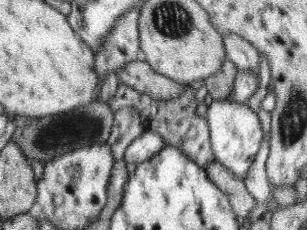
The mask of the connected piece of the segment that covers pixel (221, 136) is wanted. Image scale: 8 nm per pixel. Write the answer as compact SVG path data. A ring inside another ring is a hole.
M228 99L213 100L208 106L206 113L207 127L209 128L209 136L211 141L212 153L215 155L215 159L220 162L228 171L232 171L238 179L243 179L248 173L254 159L256 159L256 153L260 149L260 143L263 139L262 125L258 114L252 110L247 104L234 103Z

